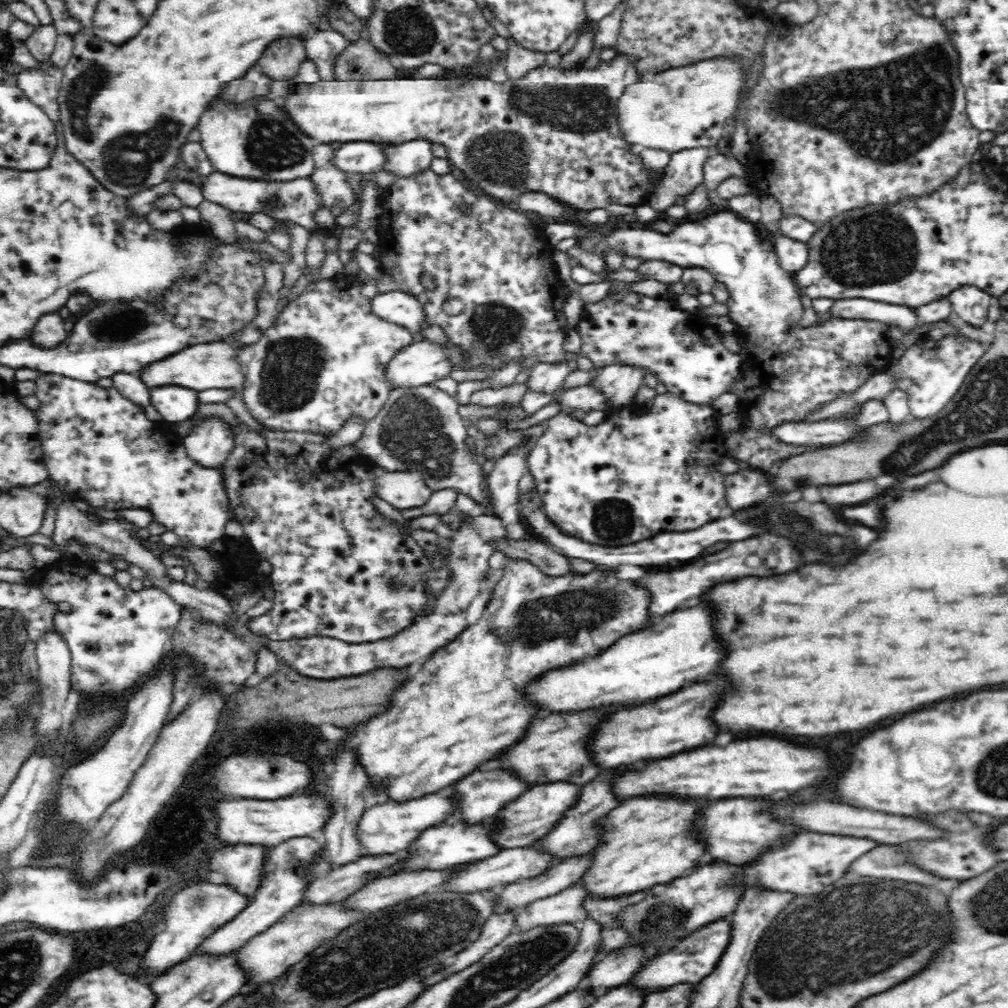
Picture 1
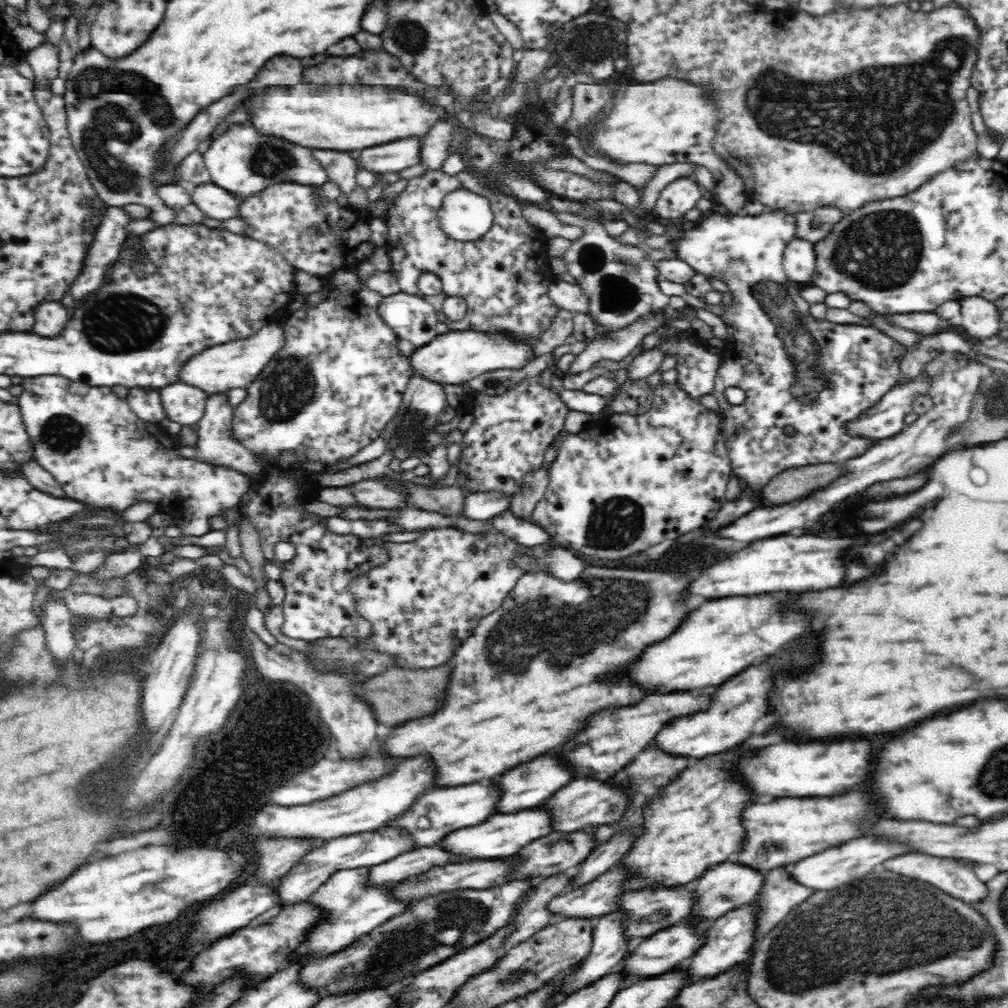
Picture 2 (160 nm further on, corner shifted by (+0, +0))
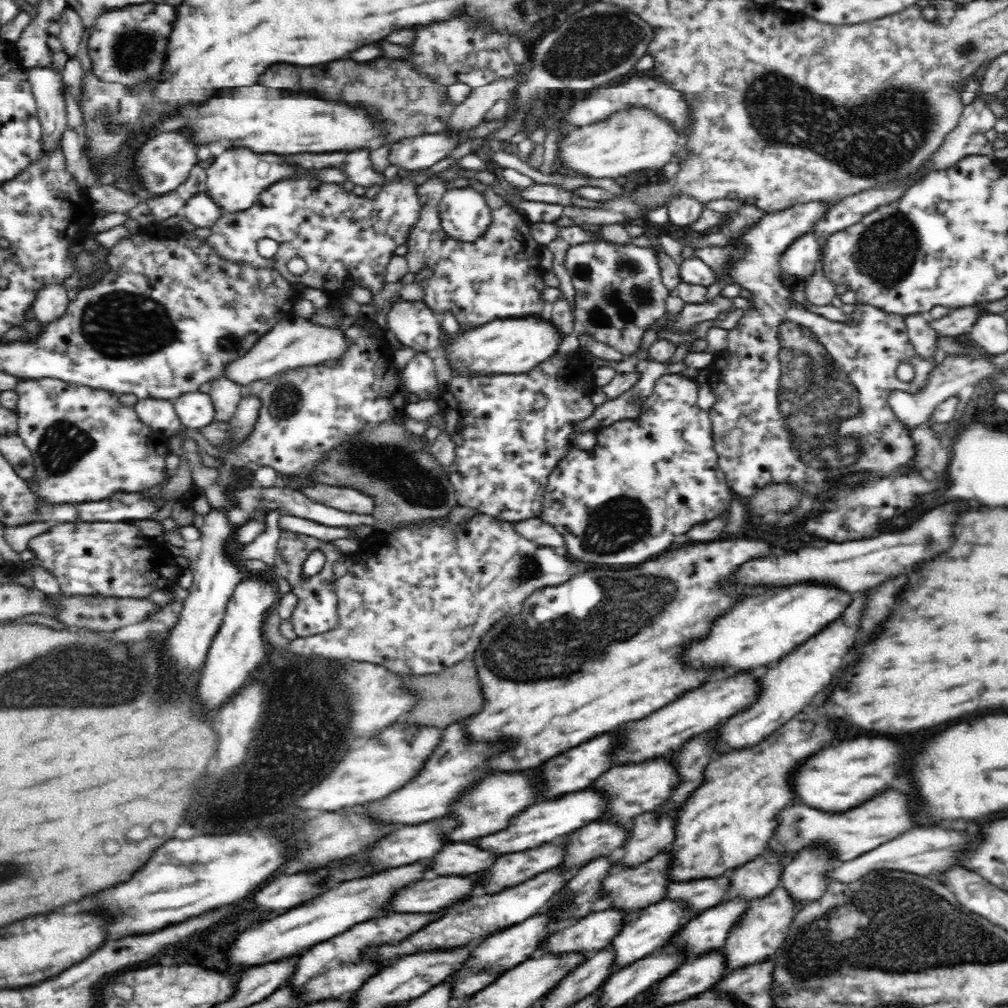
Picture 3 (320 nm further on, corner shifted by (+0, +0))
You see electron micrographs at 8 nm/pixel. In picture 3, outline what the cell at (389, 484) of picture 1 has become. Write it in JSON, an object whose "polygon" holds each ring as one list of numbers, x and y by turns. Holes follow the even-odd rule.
{"polygon":[[317,484,300,490,308,499,338,511,355,515,372,515,374,499,352,488]]}

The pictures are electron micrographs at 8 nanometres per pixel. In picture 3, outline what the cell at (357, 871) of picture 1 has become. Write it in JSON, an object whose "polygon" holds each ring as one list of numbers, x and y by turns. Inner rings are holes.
{"polygon":[[477,839,448,842,431,861,431,872,427,872,426,880,435,880,448,875,464,876,484,872,492,868,500,854,483,850]]}

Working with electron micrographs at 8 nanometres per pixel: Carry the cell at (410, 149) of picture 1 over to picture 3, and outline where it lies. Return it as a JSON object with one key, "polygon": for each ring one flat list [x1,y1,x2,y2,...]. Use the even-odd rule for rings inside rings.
{"polygon":[[510,76,483,87,473,88,470,96,454,107,454,112,449,116,446,131,470,130,482,124,484,114,494,106,494,103,500,99,508,101,517,86,516,78]]}

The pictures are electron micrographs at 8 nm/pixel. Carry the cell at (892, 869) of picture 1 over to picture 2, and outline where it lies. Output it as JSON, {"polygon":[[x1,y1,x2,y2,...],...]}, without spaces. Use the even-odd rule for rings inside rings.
{"polygon":[[916,853,906,854,906,856,900,856,900,858,887,860,882,864,882,868,890,870,890,872,896,872,896,874,904,874,904,876,910,876,910,878,924,880,924,882,928,882,928,884,932,884,943,892,950,894,953,898,960,898,964,902,978,902,978,900,986,900,986,897,990,896,987,884,978,878,973,868,967,866,967,864,959,864,951,858,938,858]]}

